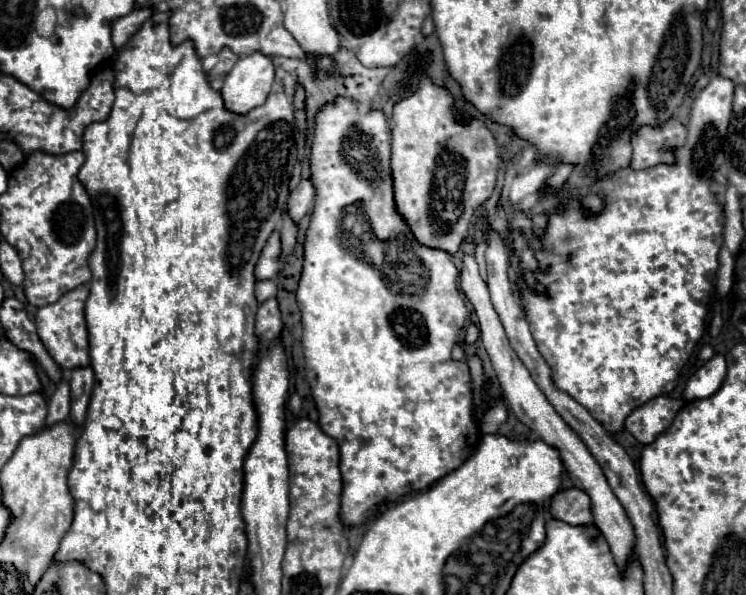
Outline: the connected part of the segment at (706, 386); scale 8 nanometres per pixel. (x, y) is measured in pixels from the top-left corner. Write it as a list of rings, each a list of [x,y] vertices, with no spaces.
[[[715,355],[713,359],[709,359],[703,367],[699,367],[687,387],[685,387],[685,401],[693,401],[693,399],[705,399],[709,395],[713,395],[723,379],[727,375],[727,363],[725,363],[725,357],[723,355]]]

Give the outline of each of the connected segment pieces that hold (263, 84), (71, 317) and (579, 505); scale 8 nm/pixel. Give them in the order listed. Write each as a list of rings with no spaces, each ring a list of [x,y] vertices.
[[[261,53],[241,57],[227,73],[221,97],[225,109],[237,115],[247,115],[253,107],[265,103],[273,83],[273,63]]]
[[[85,285],[71,289],[65,293],[57,303],[45,305],[37,311],[35,325],[37,333],[51,353],[51,357],[57,361],[59,367],[63,369],[73,369],[73,367],[83,367],[89,365],[89,341],[87,341],[87,325],[85,325],[85,301],[89,297],[89,289]]]
[[[571,487],[555,493],[549,507],[551,519],[561,519],[569,525],[581,527],[581,525],[593,525],[593,513],[591,513],[591,499],[585,491]]]

